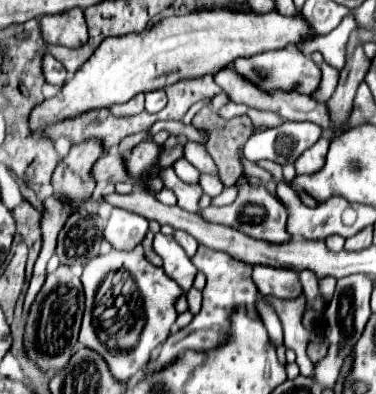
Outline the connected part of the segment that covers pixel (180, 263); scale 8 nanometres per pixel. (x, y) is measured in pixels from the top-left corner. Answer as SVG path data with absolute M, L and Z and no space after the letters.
M156 233L154 251L162 257L168 277L172 277L182 287L182 291L188 291L194 283L196 267L192 265L190 257L184 253L184 249L174 241L174 237Z

